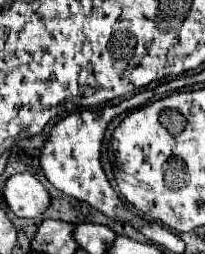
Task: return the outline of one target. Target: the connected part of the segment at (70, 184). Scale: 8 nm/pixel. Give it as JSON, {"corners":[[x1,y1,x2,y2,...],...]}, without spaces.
{"corners":[[161,84,153,90,142,90,135,96,117,103,117,105,103,105,103,107,87,109,81,113,71,113,69,117,61,119,51,129,49,137,45,139,45,143,41,147,41,155,39,155,39,165,41,165,47,181,53,187,57,187,59,191,63,191,65,195,89,203,93,209,101,211,107,217,113,217,113,209,115,209,115,215,119,215,123,221,131,221,135,215,123,207,119,195,109,185,105,171,101,167,101,141,103,141,103,133,105,133,111,119,142,107,156,94,166,93,164,87,166,88,167,85]]}

